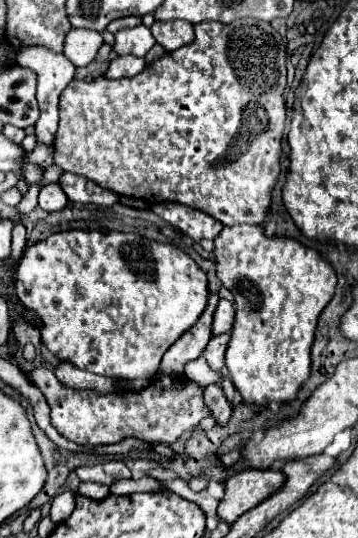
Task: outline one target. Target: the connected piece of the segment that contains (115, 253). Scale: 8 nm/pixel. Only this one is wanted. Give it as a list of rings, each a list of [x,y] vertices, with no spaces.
[[[61,231],[61,233],[53,233],[49,235],[45,241],[37,241],[29,247],[25,247],[25,253],[21,255],[21,261],[17,265],[17,297],[21,299],[21,303],[35,311],[35,315],[41,319],[41,343],[61,361],[73,363],[77,369],[81,371],[91,371],[97,375],[105,375],[111,379],[125,379],[125,381],[133,381],[133,379],[151,379],[161,363],[163,353],[185,333],[189,331],[199,315],[203,313],[203,309],[207,307],[207,299],[209,299],[209,291],[207,291],[207,275],[201,271],[201,267],[181,249],[167,245],[167,243],[147,243],[141,241],[141,235],[135,233],[119,233],[119,231]]]

